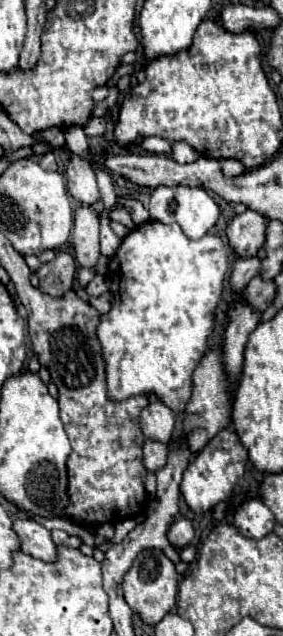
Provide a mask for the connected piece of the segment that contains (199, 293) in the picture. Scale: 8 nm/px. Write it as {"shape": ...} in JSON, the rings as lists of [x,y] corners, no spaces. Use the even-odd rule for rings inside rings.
{"shape":[[[150,220],[150,222],[144,222],[142,226],[136,226],[122,240],[120,250],[112,256],[112,264],[110,266],[116,268],[116,264],[118,264],[118,270],[120,270],[120,284],[118,284],[118,290],[112,288],[112,296],[114,296],[112,310],[102,316],[100,326],[98,326],[98,340],[102,344],[102,356],[106,360],[106,380],[108,380],[110,398],[114,398],[114,400],[126,400],[126,398],[136,396],[136,394],[156,394],[166,406],[170,406],[178,414],[178,412],[184,410],[184,406],[190,400],[190,394],[192,394],[192,372],[194,372],[196,364],[200,362],[200,358],[204,356],[206,346],[208,346],[208,336],[214,330],[214,310],[216,310],[216,304],[220,300],[222,282],[224,282],[224,276],[226,276],[226,270],[228,270],[228,258],[226,258],[224,244],[214,234],[206,234],[204,238],[192,242],[190,238],[184,236],[184,232],[180,230],[178,224],[162,224],[162,222],[156,222],[156,220]]]}

